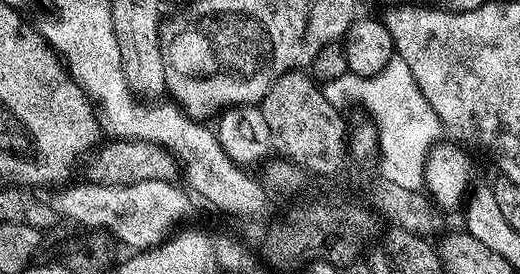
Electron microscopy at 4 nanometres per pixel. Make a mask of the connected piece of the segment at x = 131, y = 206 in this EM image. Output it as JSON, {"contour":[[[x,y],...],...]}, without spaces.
{"contour":[[[161,178],[120,187],[81,181],[78,187],[58,193],[55,210],[62,220],[70,219],[73,223],[82,223],[85,229],[104,231],[118,244],[133,247],[129,249],[148,249],[156,247],[170,234],[169,226],[185,211],[186,192],[171,182]]]}

